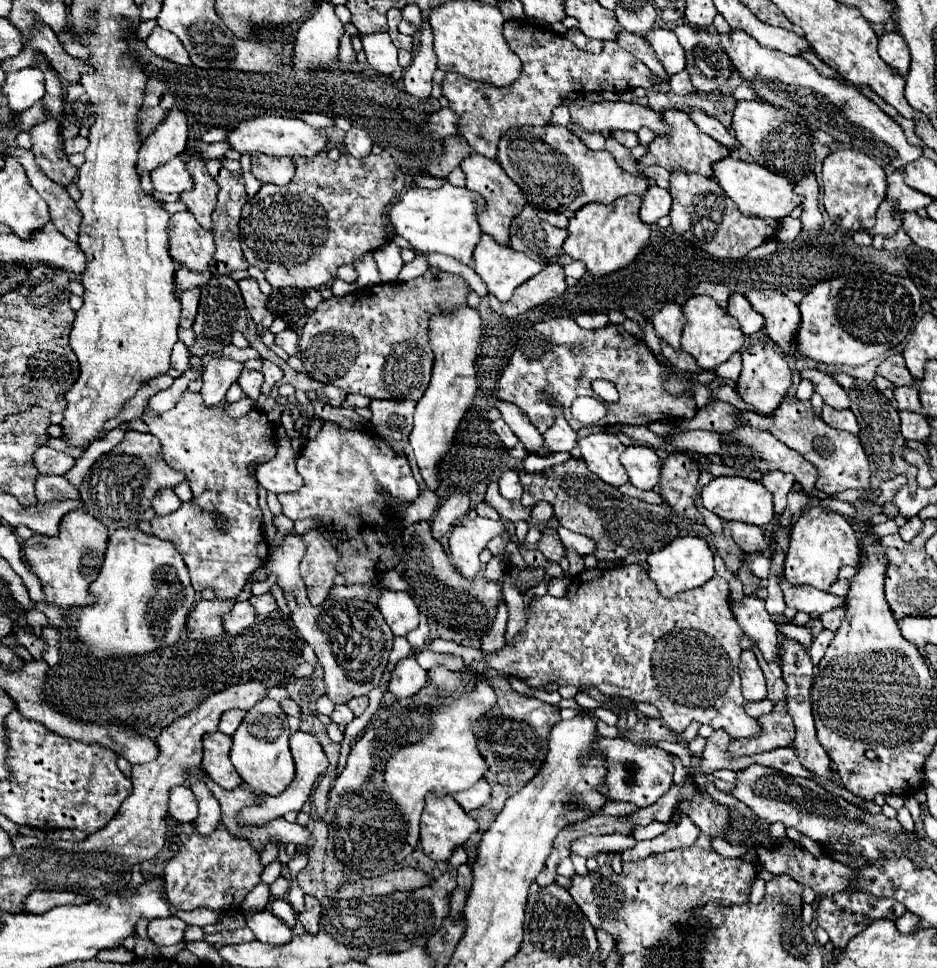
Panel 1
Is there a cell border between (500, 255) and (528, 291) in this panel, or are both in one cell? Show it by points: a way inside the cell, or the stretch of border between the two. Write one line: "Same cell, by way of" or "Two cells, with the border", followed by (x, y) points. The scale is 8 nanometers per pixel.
Two cells, with the border (488, 295), (496, 296), (501, 302), (508, 302), (512, 298), (514, 291), (523, 282), (536, 276), (545, 268), (546, 264)

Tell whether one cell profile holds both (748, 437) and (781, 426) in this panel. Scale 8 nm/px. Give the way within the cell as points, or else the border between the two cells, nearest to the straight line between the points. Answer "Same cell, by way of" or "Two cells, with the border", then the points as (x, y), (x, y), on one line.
Two cells, with the border (742, 413), (746, 423), (749, 423), (753, 428), (771, 432), (777, 440), (783, 442), (791, 450), (796, 450), (808, 463), (813, 464), (817, 468)

